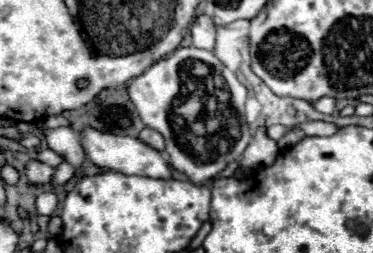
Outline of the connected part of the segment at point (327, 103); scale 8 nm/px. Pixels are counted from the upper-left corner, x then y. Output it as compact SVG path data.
M326 96L326 98L320 98L320 100L312 102L312 106L314 106L318 112L322 112L322 114L332 114L334 108L336 108L336 100Z

